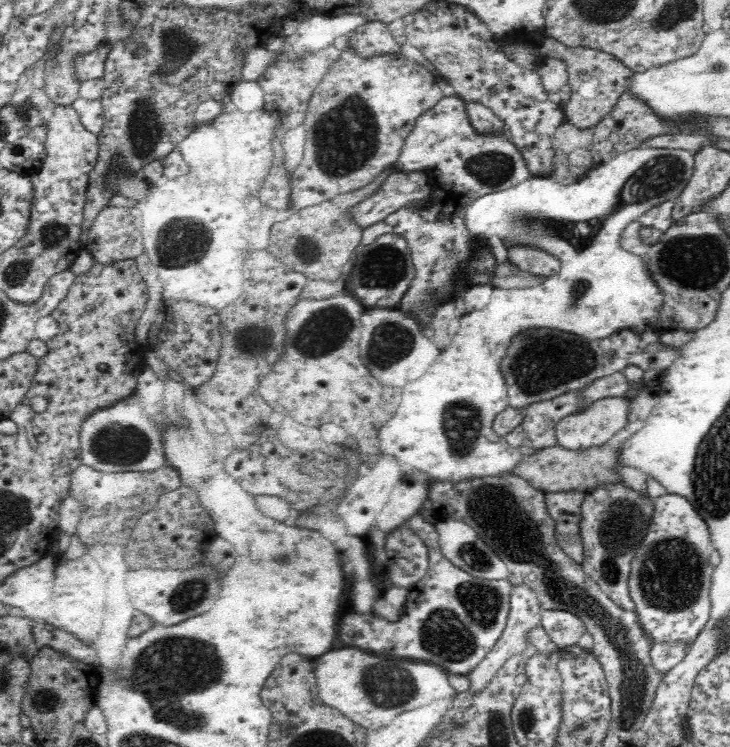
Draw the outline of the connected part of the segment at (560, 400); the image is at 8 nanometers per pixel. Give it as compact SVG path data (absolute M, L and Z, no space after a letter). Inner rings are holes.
M567 392L540 402L532 403L526 408L526 418L520 426L505 435L513 450L537 450L557 444L554 423L571 414L579 405L579 398Z

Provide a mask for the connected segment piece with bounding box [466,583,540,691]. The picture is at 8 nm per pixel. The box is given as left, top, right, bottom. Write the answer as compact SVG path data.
M514 583L509 590L508 604L509 611L507 612L506 626L502 634L492 645L488 654L480 661L480 664L468 673L468 683L466 683L466 686L473 691L483 689L489 683L489 679L493 677L495 672L512 655L527 654L530 652L528 634L532 630L536 630L540 625L540 606L535 591L527 583Z

